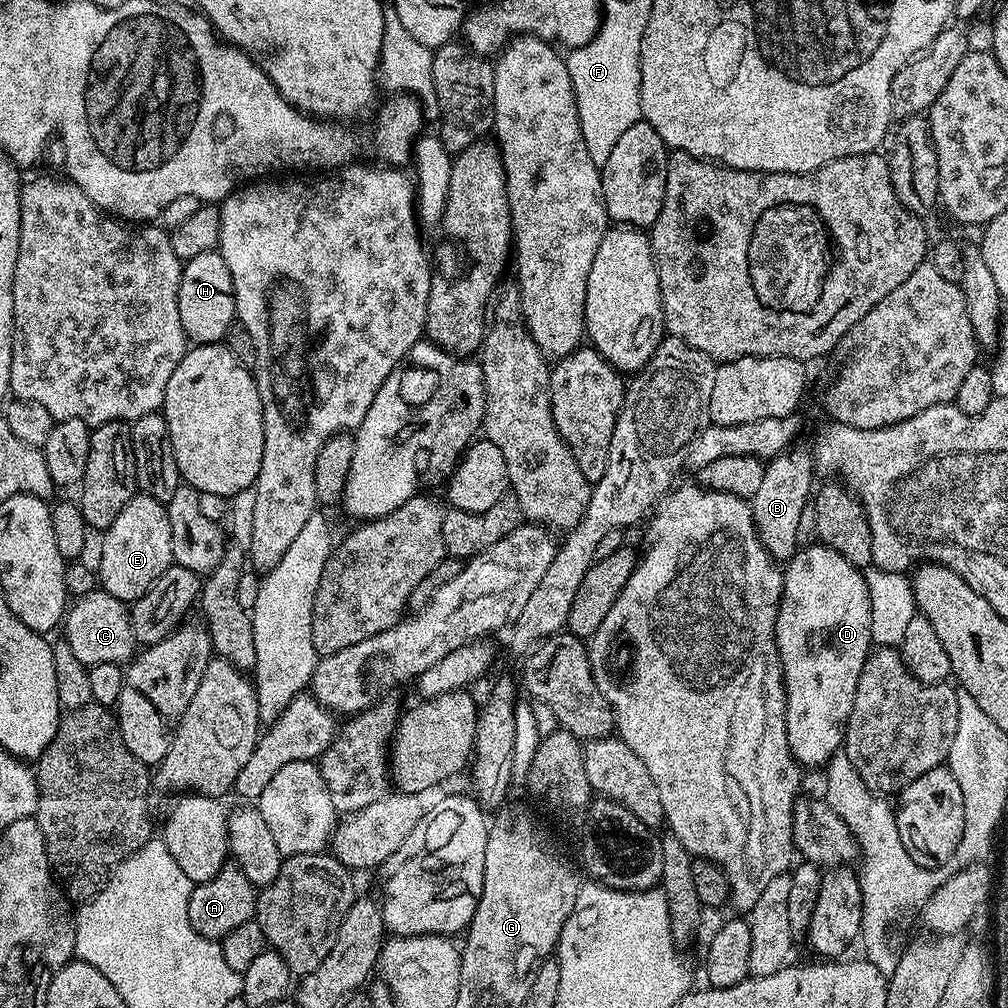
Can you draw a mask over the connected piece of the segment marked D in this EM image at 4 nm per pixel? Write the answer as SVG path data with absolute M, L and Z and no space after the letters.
M819 542L801 547L787 561L783 573L784 589L776 619L776 641L784 671L786 738L797 764L805 769L816 768L819 764L820 767L827 765L830 754L841 751L858 678L862 666L868 661L868 653L874 648L870 634L870 594L866 590L863 571L846 562L838 550L830 550Z

